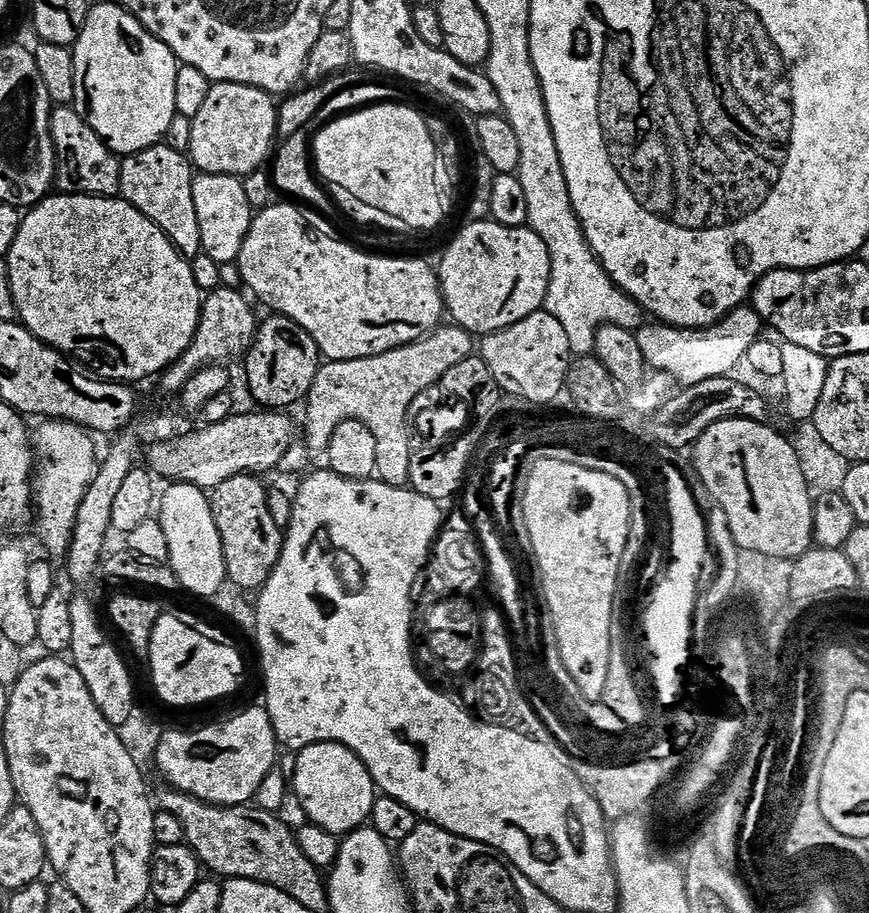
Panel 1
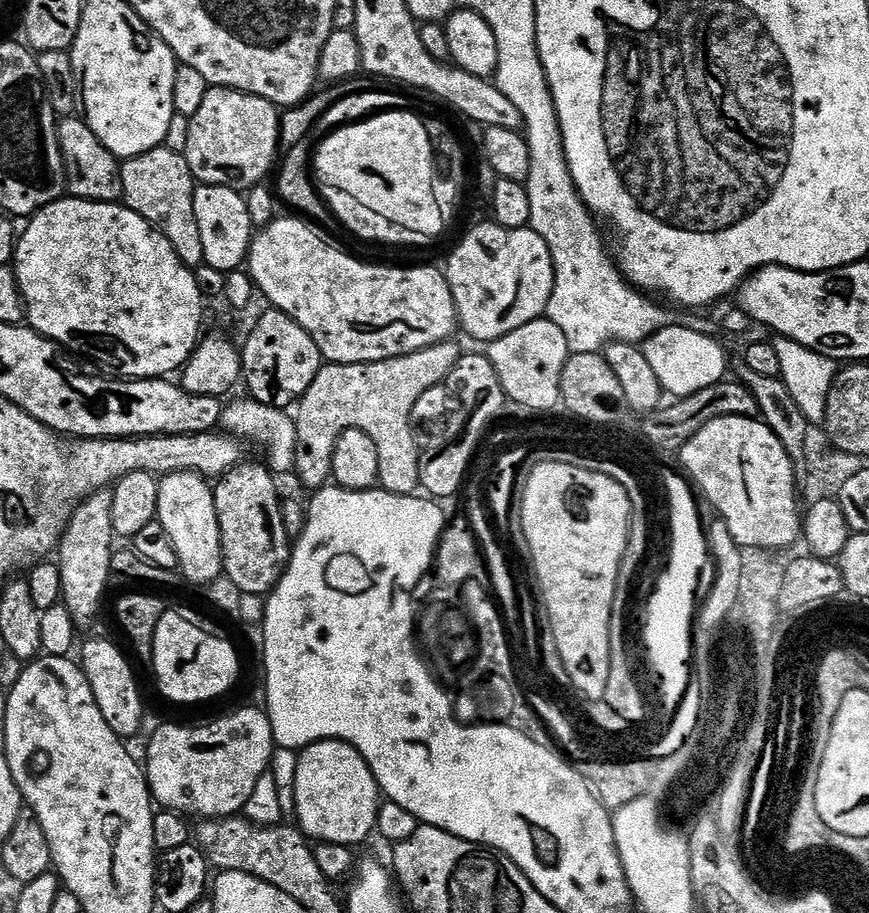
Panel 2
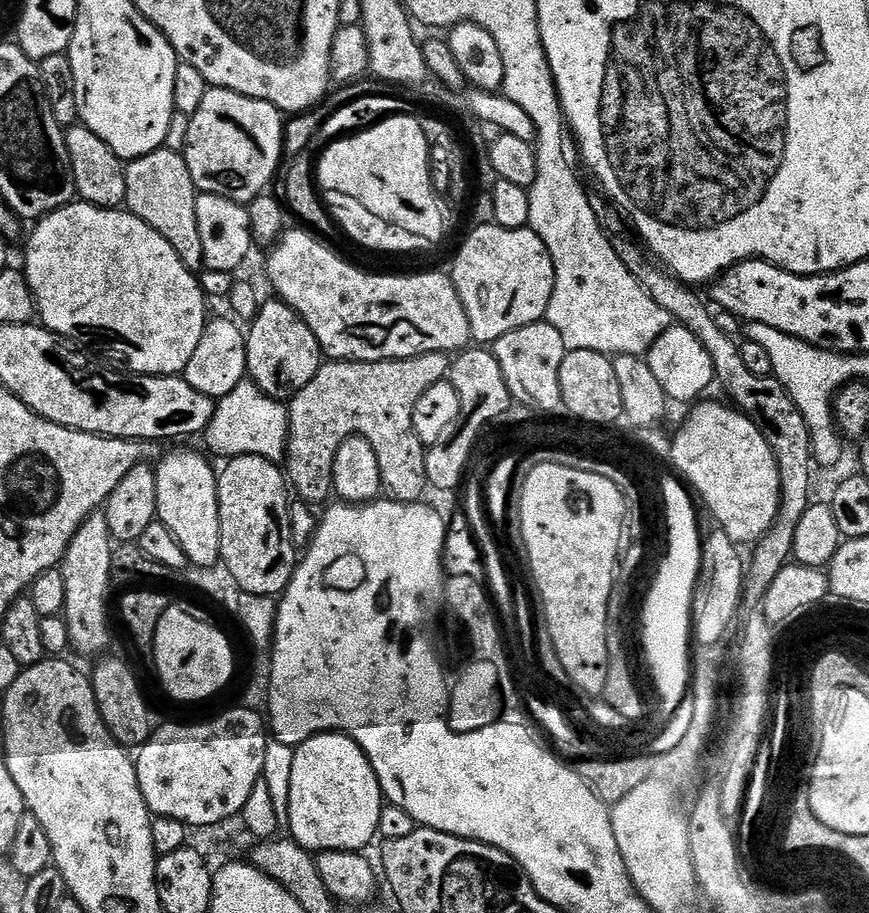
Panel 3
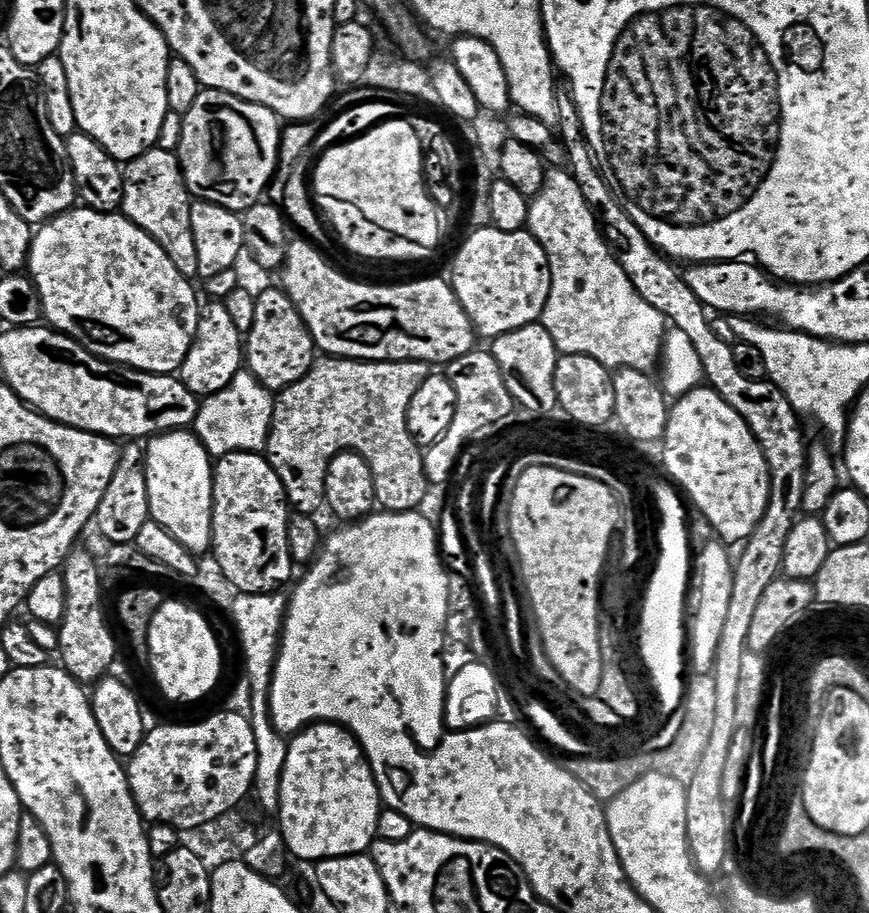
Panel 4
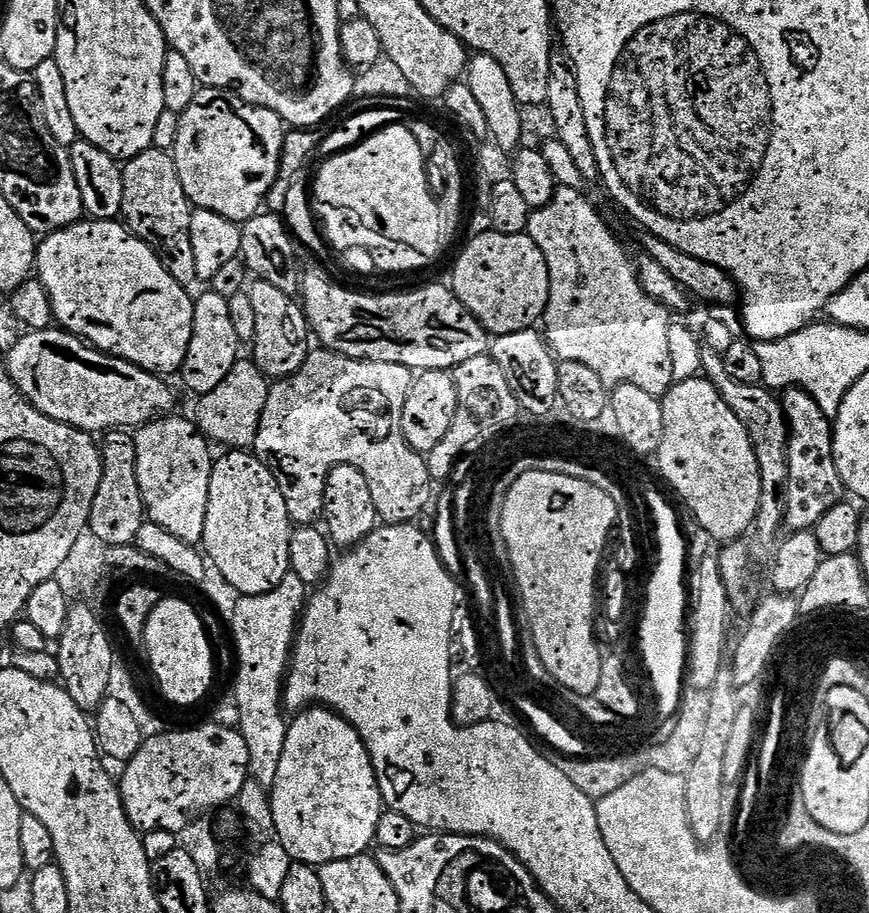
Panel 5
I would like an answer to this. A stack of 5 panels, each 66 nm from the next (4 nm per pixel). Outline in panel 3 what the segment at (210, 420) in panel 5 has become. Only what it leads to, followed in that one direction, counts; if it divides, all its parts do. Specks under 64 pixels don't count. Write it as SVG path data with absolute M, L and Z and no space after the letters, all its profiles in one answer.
M245 380L217 401L214 418L204 433L207 446L226 458L262 456L278 464L287 455L288 409L285 403L270 399L255 383Z

